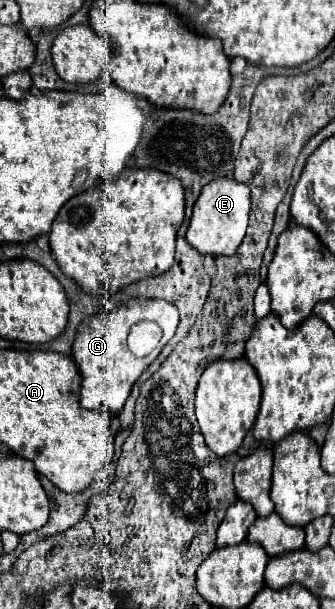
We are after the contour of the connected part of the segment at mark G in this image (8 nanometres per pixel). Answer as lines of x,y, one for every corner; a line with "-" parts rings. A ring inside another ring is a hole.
131,299
129,303
121,305
117,311
109,313
109,317
97,315
87,321
83,321
77,329
77,337
73,343
73,359
83,375
83,387
81,387
81,405
85,409
99,409
109,415
119,415
127,397
131,395
131,389
135,381
141,377
141,373
157,359
165,343
173,337
179,323
179,313
171,303
165,303
163,299
-
139,321
155,321
163,329
163,339
159,347
145,359
137,359
127,345
129,329

